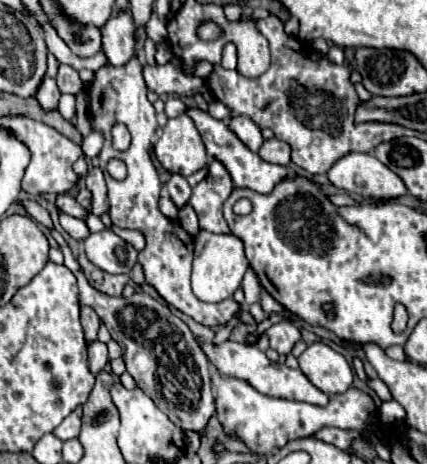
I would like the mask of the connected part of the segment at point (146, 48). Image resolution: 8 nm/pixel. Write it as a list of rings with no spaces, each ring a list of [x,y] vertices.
[[[143,29],[139,30],[138,33],[142,42],[137,46],[138,51],[142,52],[144,62],[151,64],[151,66],[155,66],[155,58],[153,58],[153,56],[155,56],[155,44],[151,41]]]

